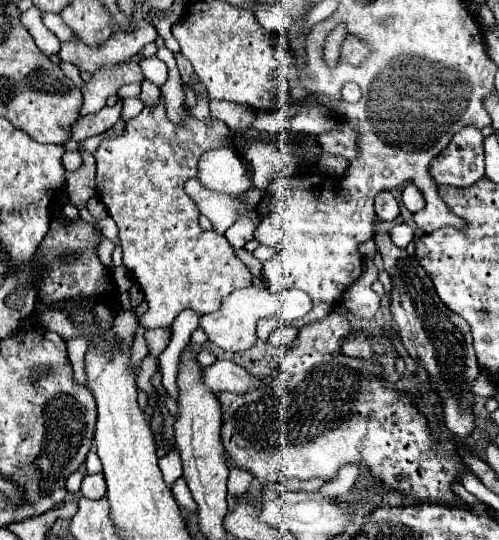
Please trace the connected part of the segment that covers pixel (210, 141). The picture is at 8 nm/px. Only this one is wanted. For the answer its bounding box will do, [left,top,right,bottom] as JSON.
[94,99,252,329]

